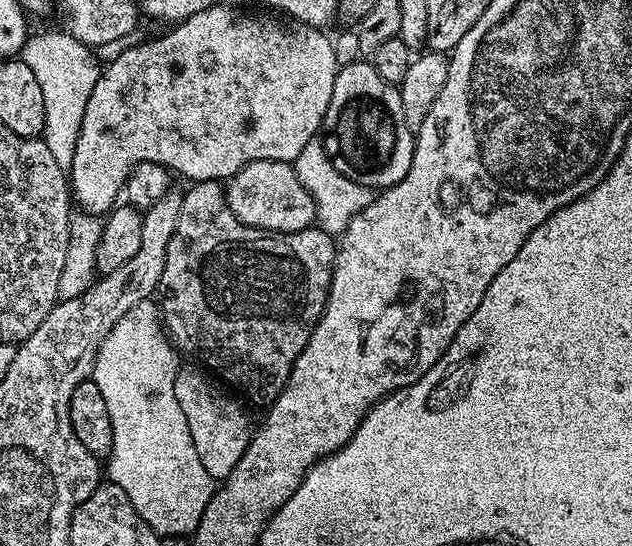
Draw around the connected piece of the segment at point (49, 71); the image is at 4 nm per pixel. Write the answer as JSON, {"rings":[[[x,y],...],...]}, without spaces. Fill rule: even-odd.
{"rings":[[[32,32],[23,44],[21,59],[33,71],[37,83],[41,83],[41,95],[45,95],[45,127],[41,140],[53,151],[53,159],[61,163],[70,163],[81,131],[81,119],[85,115],[85,103],[101,72],[101,61],[95,58],[96,50],[89,45],[82,45],[73,39],[70,33],[35,33]]]}

